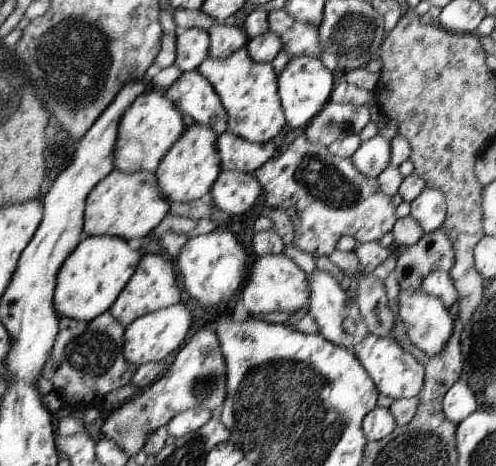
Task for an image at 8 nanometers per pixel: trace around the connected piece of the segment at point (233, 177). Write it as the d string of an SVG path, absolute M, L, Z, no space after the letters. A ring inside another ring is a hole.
M225 170L221 171L211 190L214 205L228 218L249 211L262 193L252 173Z

